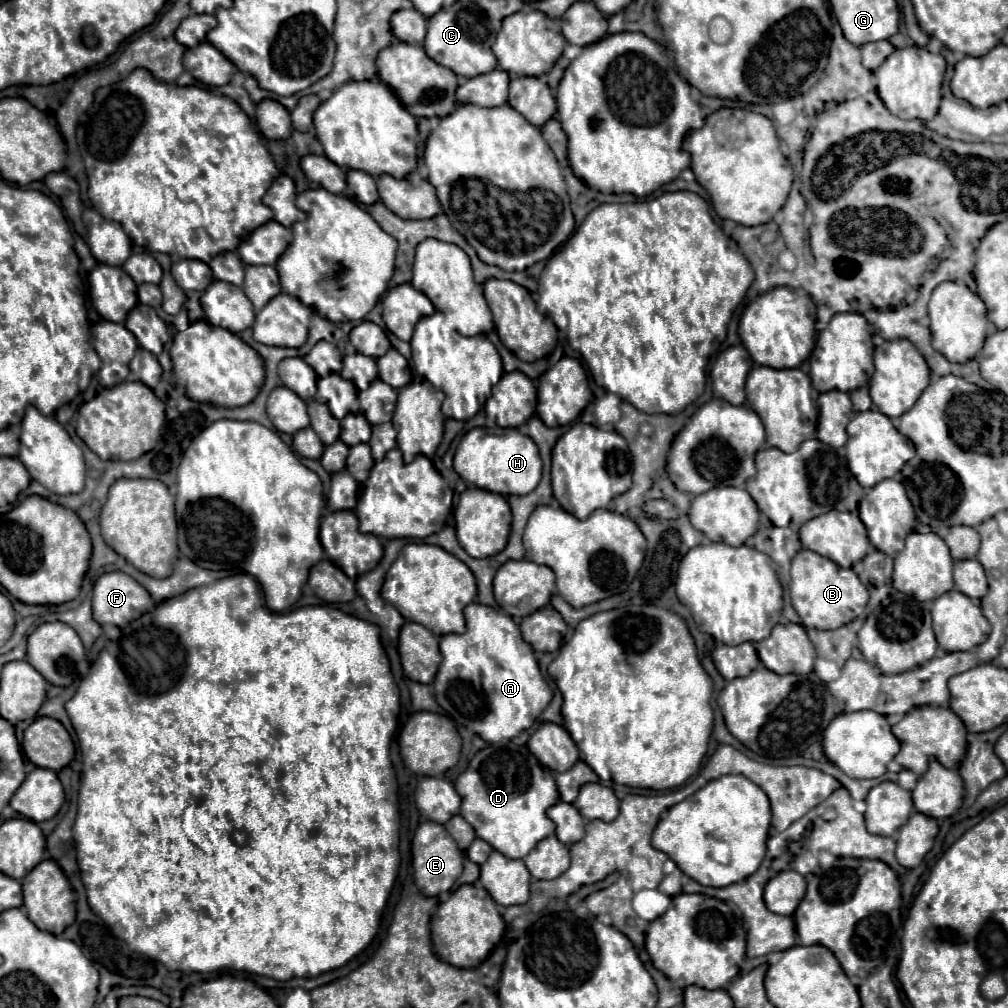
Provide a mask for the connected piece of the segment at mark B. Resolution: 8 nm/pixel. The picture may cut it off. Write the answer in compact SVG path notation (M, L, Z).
M802 549L792 559L790 599L804 627L838 629L854 621L864 611L868 603L868 589L852 569L840 569L834 561L828 561L826 557L820 557L810 549Z

